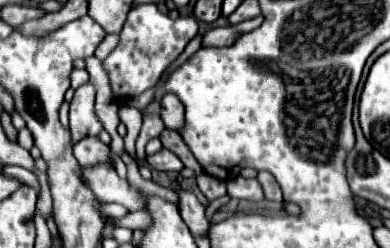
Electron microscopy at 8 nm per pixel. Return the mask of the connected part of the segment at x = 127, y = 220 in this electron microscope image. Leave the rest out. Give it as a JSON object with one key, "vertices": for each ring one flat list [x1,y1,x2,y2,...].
{"vertices":[[145,211,129,212,127,216,121,219,114,218,114,224,117,227,126,227,131,230,146,228,151,225,151,217]]}

